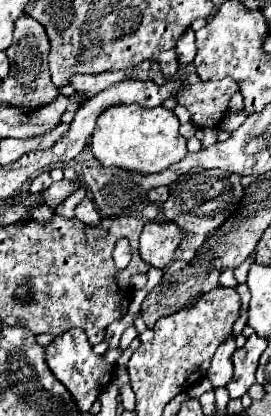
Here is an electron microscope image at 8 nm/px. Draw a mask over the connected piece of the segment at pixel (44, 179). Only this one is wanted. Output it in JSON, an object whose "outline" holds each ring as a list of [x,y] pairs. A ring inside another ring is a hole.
{"outline":[[[46,169],[46,171],[44,171],[44,173],[40,173],[34,181],[30,181],[28,191],[30,191],[30,193],[38,193],[38,191],[46,189],[50,183],[52,183],[52,179],[50,179],[50,173],[48,173],[48,169]]]}

